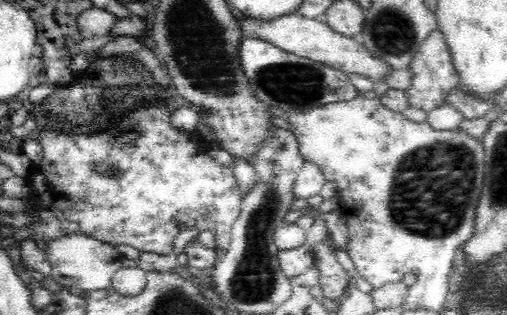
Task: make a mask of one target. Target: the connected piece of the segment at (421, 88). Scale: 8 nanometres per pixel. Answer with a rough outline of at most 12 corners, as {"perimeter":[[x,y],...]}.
{"perimeter":[[439,29],[422,42],[404,92],[426,113],[444,104],[460,76]]}

